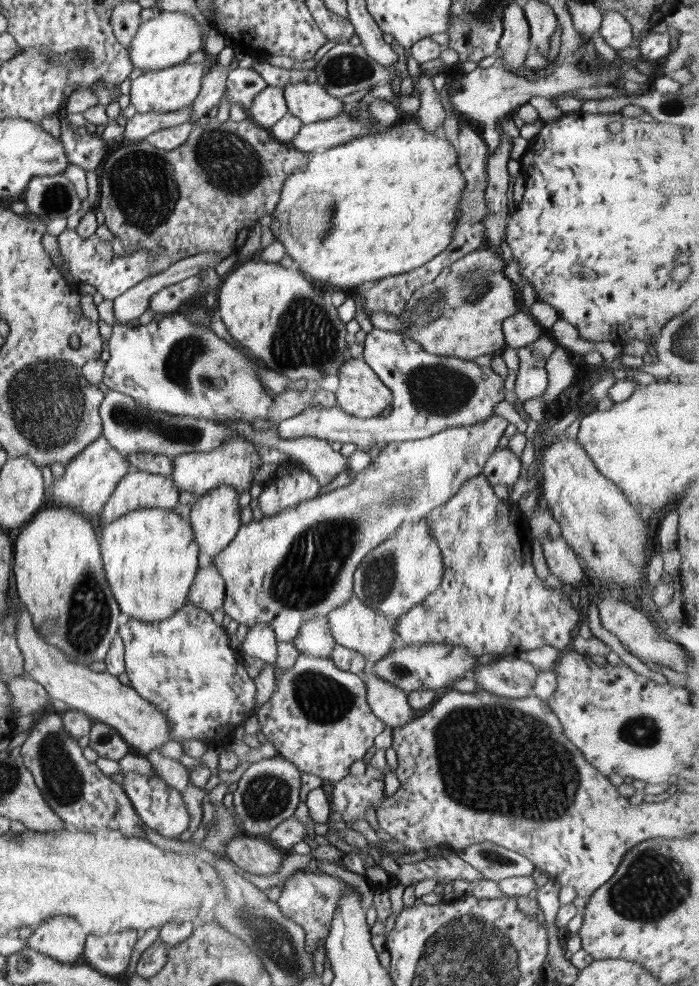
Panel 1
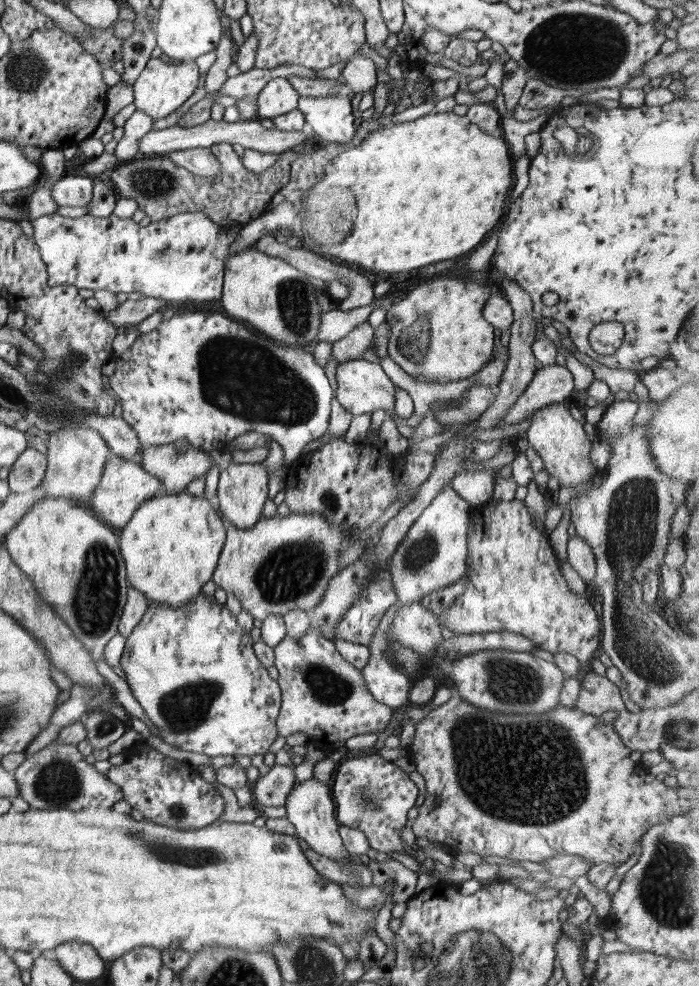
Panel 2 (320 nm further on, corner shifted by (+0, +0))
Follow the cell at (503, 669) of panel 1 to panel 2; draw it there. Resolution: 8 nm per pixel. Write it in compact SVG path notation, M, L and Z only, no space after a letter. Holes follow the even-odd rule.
M486 649L457 658L452 663L452 675L447 679L447 684L466 702L480 708L504 714L542 714L560 705L559 694L565 679L562 669L554 661L548 662L527 652Z

